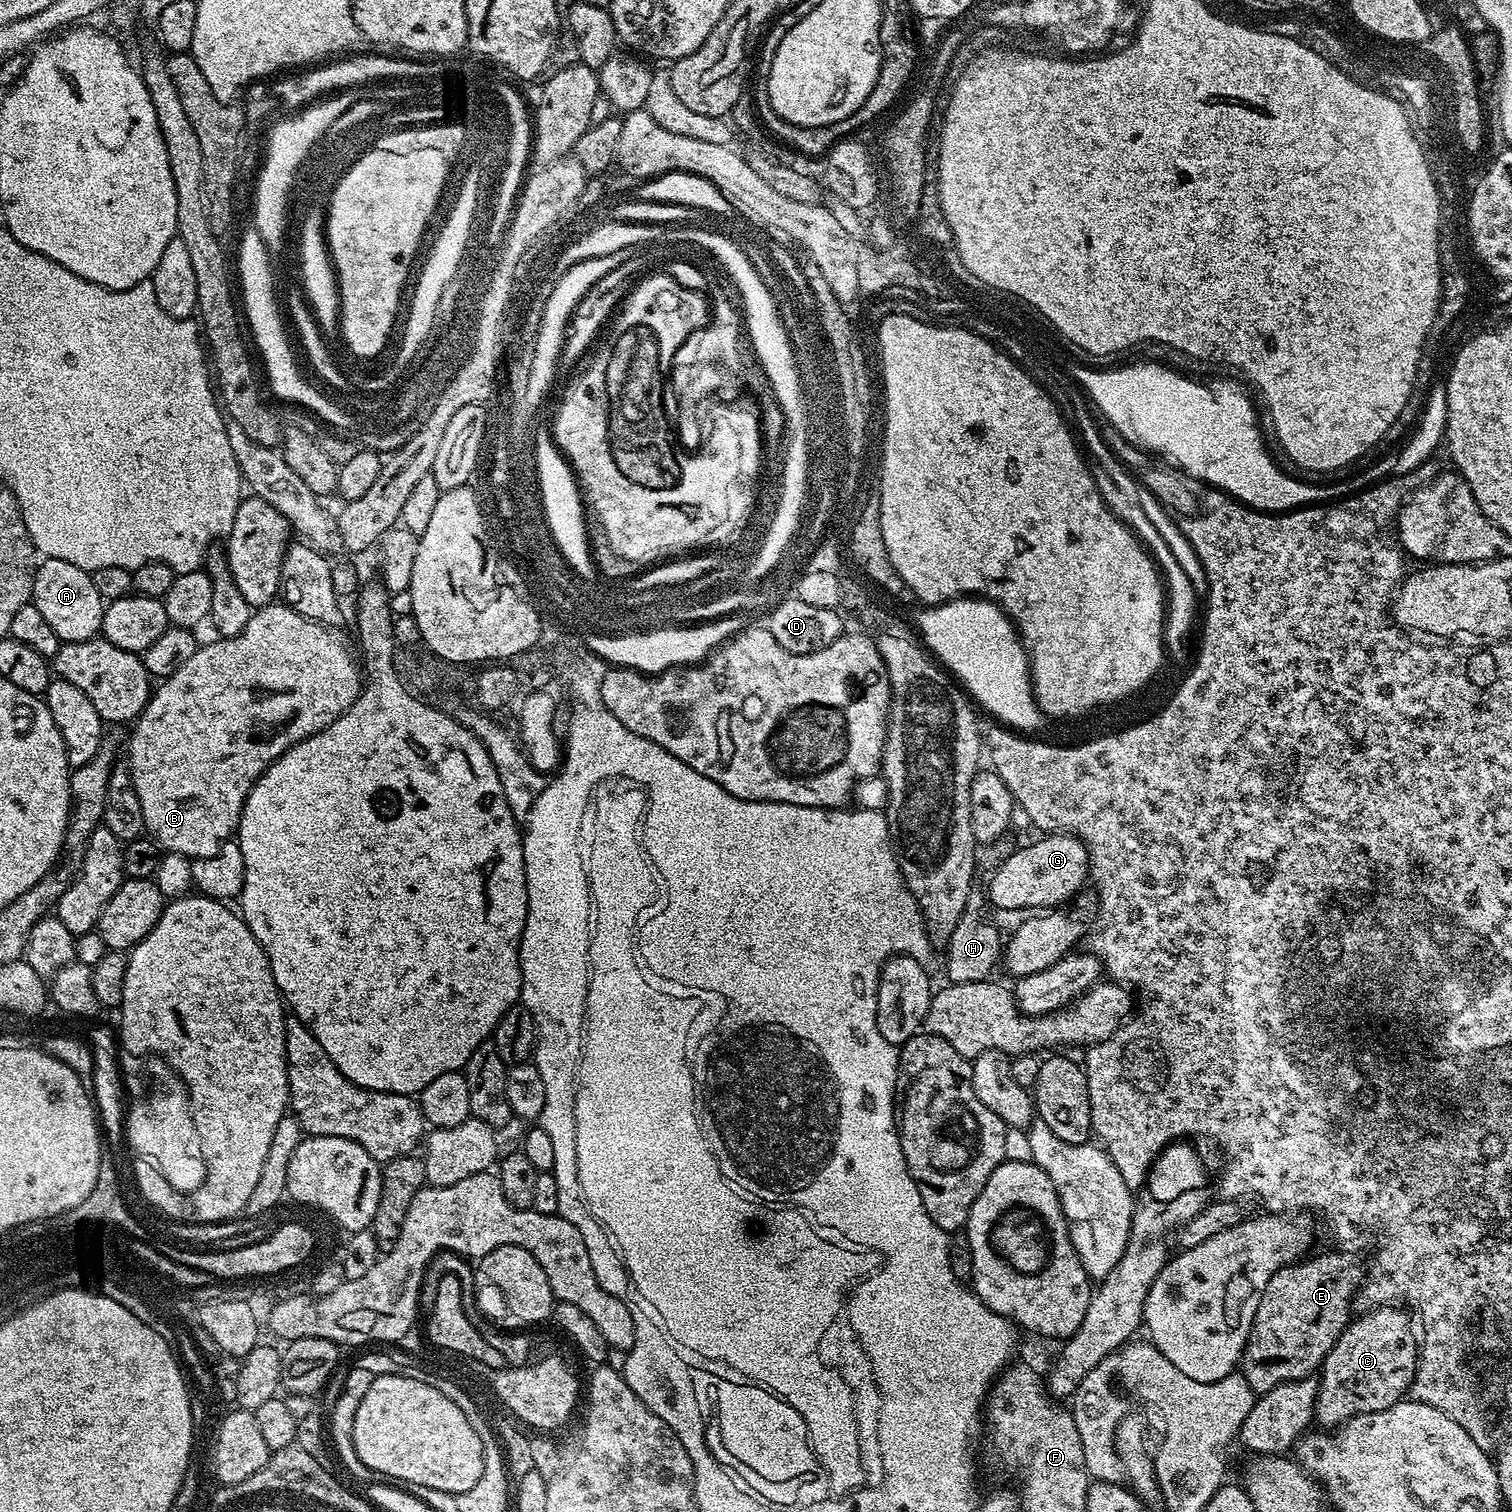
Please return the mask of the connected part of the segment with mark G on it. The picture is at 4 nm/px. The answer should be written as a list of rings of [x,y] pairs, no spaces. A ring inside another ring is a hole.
[[[1044,834],[1033,844],[1025,848],[1017,847],[1012,855],[995,865],[992,881],[986,887],[986,900],[993,909],[1005,908],[1008,912],[1016,912],[1019,908],[1028,910],[1052,910],[1057,906],[1064,906],[1068,899],[1083,886],[1084,880],[1089,879],[1088,851],[1078,836],[1071,834]]]

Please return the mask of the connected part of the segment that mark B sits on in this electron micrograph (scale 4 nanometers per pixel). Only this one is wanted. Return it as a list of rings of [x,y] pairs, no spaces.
[[[273,602],[267,604],[264,608],[258,608],[253,611],[249,618],[246,628],[242,630],[236,637],[226,637],[224,639],[216,638],[213,644],[201,643],[197,647],[194,658],[190,658],[190,662],[186,662],[178,669],[176,673],[184,678],[188,678],[188,684],[192,682],[192,686],[206,686],[206,690],[214,690],[214,706],[216,708],[216,720],[214,720],[214,738],[206,738],[206,760],[198,762],[200,764],[200,774],[182,774],[182,780],[176,780],[176,784],[166,784],[166,786],[158,786],[158,784],[144,784],[144,786],[133,786],[137,791],[139,805],[142,806],[142,818],[147,835],[160,845],[161,849],[168,852],[177,852],[189,858],[206,858],[218,854],[218,850],[227,840],[233,839],[234,833],[240,826],[240,815],[244,809],[246,798],[250,794],[250,790],[256,785],[256,780],[264,771],[275,762],[280,755],[286,750],[293,748],[298,742],[302,742],[306,738],[310,738],[314,734],[318,734],[322,730],[326,730],[326,726],[330,726],[330,722],[334,722],[346,710],[350,710],[350,706],[360,697],[362,691],[362,672],[352,661],[352,656],[348,653],[348,640],[344,636],[339,636],[339,631],[333,630],[329,625],[319,624],[313,620],[307,620],[302,614],[298,614],[294,609],[288,607],[283,602]]]

